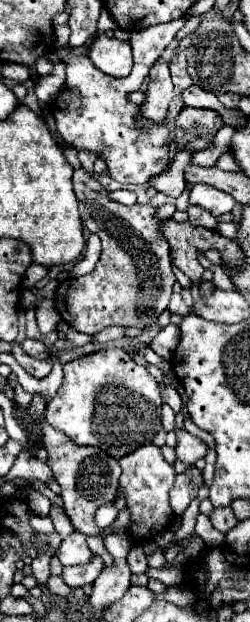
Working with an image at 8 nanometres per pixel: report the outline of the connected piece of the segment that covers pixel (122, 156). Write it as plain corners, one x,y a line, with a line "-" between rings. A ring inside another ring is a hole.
184,18
168,24
148,26
131,32
133,67
126,78
112,78
102,74
86,56
66,56
66,82
58,92
54,104
54,118
62,138
76,150
94,152
108,166
110,176
120,184
146,184
148,178
162,174
170,168
170,130
166,122
150,124
140,116
140,106
128,100
128,94
140,90
150,66
162,56
166,46
174,40
176,32
184,26

